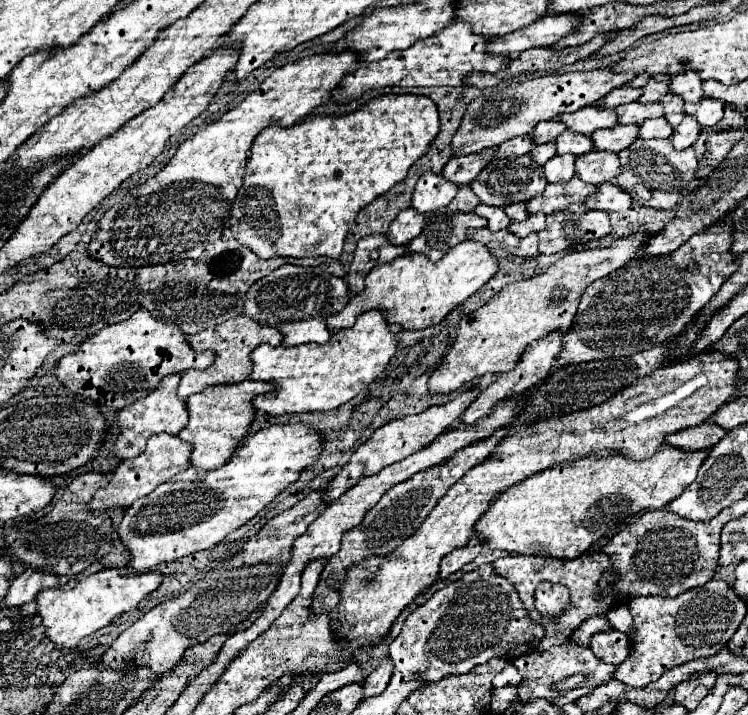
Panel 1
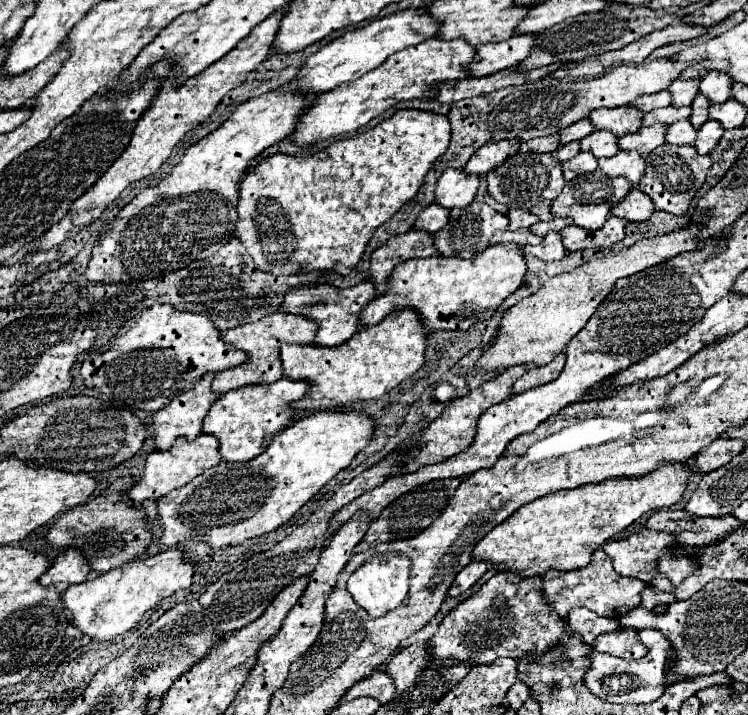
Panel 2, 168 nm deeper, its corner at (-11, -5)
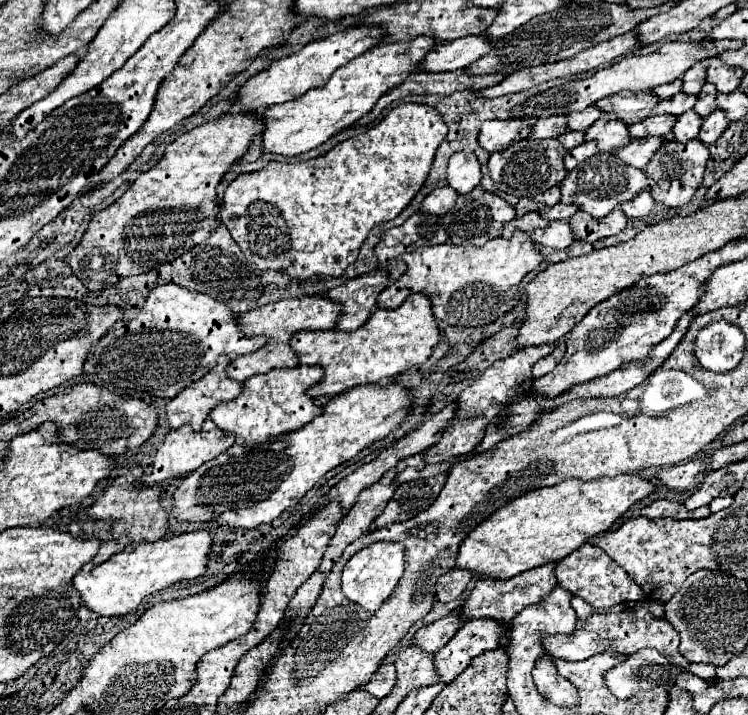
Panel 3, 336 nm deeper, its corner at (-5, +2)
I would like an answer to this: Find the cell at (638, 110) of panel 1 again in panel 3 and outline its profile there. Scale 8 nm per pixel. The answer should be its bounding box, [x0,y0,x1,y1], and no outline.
[654,92,696,116]

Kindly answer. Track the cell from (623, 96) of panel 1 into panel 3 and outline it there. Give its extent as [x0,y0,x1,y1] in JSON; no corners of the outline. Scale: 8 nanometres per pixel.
[652,78,682,98]

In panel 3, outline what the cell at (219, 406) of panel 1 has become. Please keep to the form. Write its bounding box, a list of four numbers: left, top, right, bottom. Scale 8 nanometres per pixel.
[210,366,324,444]

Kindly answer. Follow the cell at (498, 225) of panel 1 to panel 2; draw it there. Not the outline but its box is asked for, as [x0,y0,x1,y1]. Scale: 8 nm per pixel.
[508,209,538,231]

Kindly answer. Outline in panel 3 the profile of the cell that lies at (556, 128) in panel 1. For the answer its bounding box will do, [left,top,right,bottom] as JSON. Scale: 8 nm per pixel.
[568,106,602,132]

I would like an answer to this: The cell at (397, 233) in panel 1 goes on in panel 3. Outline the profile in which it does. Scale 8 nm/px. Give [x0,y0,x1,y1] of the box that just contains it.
[422,186,456,216]

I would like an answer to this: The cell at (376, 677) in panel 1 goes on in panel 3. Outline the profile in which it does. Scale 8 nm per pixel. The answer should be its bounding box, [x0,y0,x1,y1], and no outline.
[412,612,462,654]

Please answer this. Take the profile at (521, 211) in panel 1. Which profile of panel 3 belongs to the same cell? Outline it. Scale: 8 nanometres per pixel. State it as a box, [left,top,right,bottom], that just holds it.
[533,186,560,206]

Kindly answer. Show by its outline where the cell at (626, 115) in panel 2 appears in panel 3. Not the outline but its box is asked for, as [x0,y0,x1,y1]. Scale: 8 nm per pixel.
[596,92,658,124]

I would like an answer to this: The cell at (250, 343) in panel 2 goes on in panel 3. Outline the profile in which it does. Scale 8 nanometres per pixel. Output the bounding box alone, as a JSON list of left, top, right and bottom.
[226,296,338,382]

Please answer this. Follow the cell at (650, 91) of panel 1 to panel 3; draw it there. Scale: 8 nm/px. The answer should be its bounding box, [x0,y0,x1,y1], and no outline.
[682,62,706,94]

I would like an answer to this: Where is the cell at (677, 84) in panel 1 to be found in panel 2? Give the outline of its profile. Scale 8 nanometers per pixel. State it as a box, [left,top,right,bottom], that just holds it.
[700,71,732,103]

